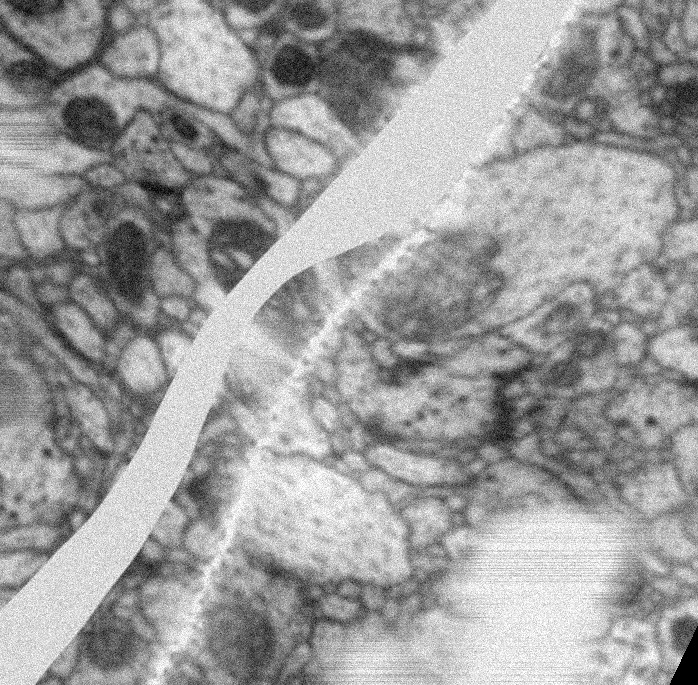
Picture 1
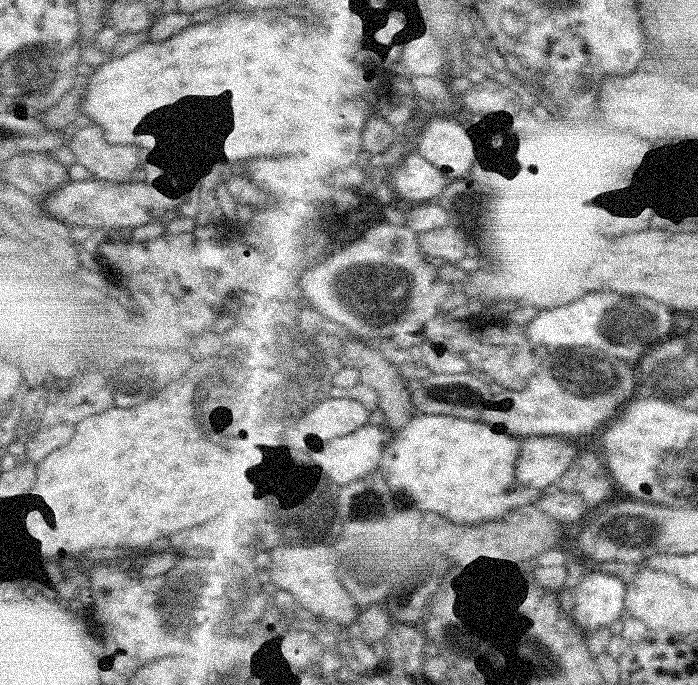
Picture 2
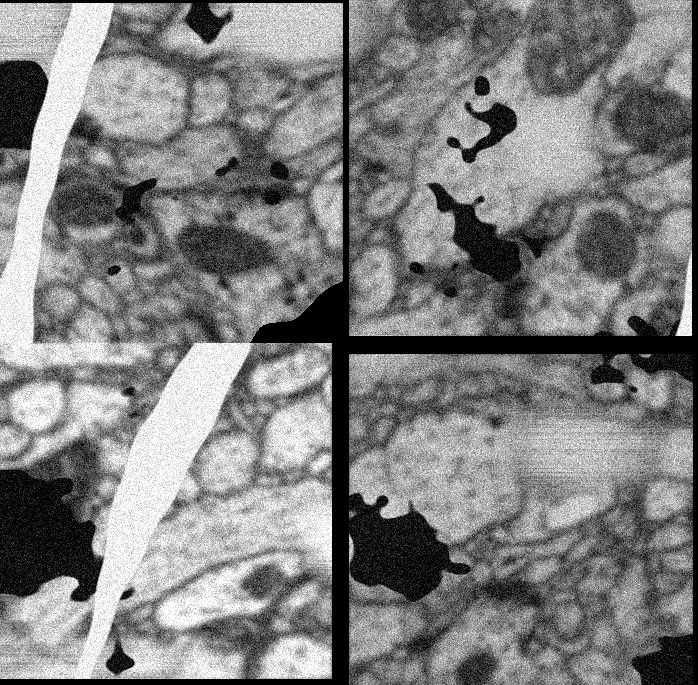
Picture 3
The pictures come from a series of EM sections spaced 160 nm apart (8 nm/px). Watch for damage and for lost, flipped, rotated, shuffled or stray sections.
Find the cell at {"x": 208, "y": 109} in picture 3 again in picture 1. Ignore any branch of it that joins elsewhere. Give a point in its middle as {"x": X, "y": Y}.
{"x": 137, "y": 53}

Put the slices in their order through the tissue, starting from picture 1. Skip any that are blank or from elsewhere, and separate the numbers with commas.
1, 2, 3

